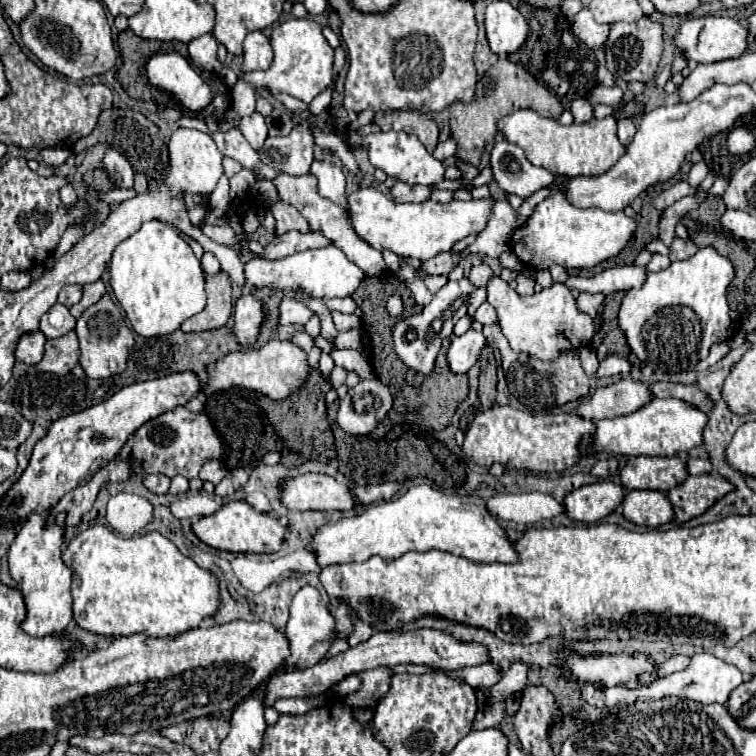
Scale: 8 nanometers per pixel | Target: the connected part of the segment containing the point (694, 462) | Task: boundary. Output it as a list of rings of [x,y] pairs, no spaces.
[[[689,457],[687,465],[689,465],[689,475],[711,473],[711,469],[713,469],[713,465],[711,465],[709,459],[699,459],[699,457]]]

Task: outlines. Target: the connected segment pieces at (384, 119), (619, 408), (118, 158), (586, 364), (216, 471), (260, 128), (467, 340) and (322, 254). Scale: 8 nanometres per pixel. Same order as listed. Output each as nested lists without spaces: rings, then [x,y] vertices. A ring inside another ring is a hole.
[[[379,111],[379,113],[375,113],[373,123],[379,125],[381,129],[393,129],[393,131],[405,131],[405,133],[417,135],[429,153],[433,153],[437,147],[439,127],[425,113],[419,113],[419,111],[387,111],[381,115],[381,111]]]
[[[621,379],[613,385],[599,387],[587,403],[581,403],[577,407],[577,415],[591,421],[599,421],[605,417],[621,417],[647,405],[651,397],[653,395],[649,385],[633,379]]]
[[[109,149],[105,153],[103,163],[105,163],[105,171],[111,177],[111,181],[115,183],[115,187],[119,187],[119,189],[131,189],[133,187],[135,171],[123,155],[119,155],[115,149]]]
[[[581,347],[579,357],[581,357],[581,367],[585,369],[585,373],[589,377],[593,377],[597,373],[597,367],[599,367],[599,359],[597,359],[595,351],[591,347]]]
[[[207,461],[199,473],[199,479],[211,481],[213,485],[217,485],[225,477],[225,473],[227,473],[227,469],[221,461]]]
[[[253,113],[249,117],[241,117],[237,127],[241,129],[241,133],[251,143],[253,149],[259,151],[263,147],[263,141],[267,139],[267,125],[265,125],[265,117],[261,113]]]
[[[469,329],[465,335],[453,337],[447,353],[449,369],[453,373],[467,373],[479,359],[479,353],[483,347],[485,347],[485,337],[481,331]]]
[[[335,245],[313,251],[301,251],[279,261],[253,257],[245,263],[245,279],[255,287],[269,287],[269,289],[279,287],[283,291],[293,291],[295,287],[303,287],[311,297],[321,297],[321,299],[353,295],[359,283],[363,281],[363,277],[365,273],[361,273],[361,269],[353,265],[345,257],[345,253],[341,253],[341,249],[337,249]]]

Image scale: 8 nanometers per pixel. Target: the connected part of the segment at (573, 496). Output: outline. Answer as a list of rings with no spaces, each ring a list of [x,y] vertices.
[[[601,481],[575,489],[565,497],[565,511],[569,519],[581,523],[597,523],[615,511],[625,497],[625,487],[621,483]]]

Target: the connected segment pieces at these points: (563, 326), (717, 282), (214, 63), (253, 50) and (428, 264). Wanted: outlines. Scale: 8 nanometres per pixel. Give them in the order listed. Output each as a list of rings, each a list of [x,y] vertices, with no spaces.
[[[493,277],[487,285],[487,301],[497,309],[497,323],[515,353],[529,353],[541,361],[555,361],[563,351],[577,351],[581,345],[591,343],[595,323],[587,313],[577,309],[575,297],[563,283],[533,295],[519,295],[503,279]]]
[[[703,247],[693,257],[671,263],[665,271],[647,273],[645,285],[641,289],[627,291],[619,309],[619,327],[639,361],[661,373],[679,373],[693,369],[701,359],[705,359],[713,343],[729,341],[741,327],[741,315],[729,309],[725,297],[733,277],[731,261],[719,255],[713,247]]]
[[[205,33],[205,37],[197,37],[197,41],[189,41],[189,55],[195,65],[207,71],[219,71],[223,67],[223,63],[217,59],[217,41],[211,33]]]
[[[253,31],[245,37],[243,43],[243,71],[255,71],[255,69],[269,69],[273,61],[273,49],[269,39],[261,31]]]
[[[439,253],[433,259],[423,261],[423,267],[419,269],[419,275],[421,277],[425,277],[425,275],[445,275],[445,273],[449,273],[459,263],[459,257],[461,257],[459,253],[457,255]]]

